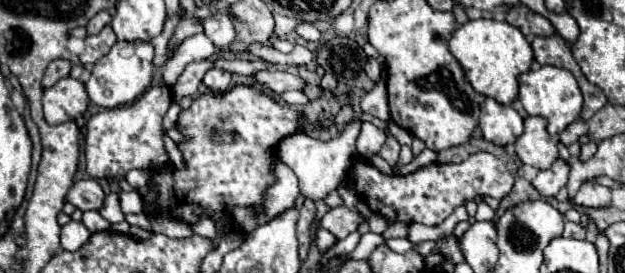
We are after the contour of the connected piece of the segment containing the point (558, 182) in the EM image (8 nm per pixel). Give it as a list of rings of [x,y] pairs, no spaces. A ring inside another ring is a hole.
[[[559,157],[559,159],[553,163],[553,167],[549,167],[547,171],[539,171],[539,173],[537,173],[537,177],[533,179],[535,189],[537,189],[543,197],[555,197],[557,191],[567,185],[569,169],[571,169],[571,163]]]

